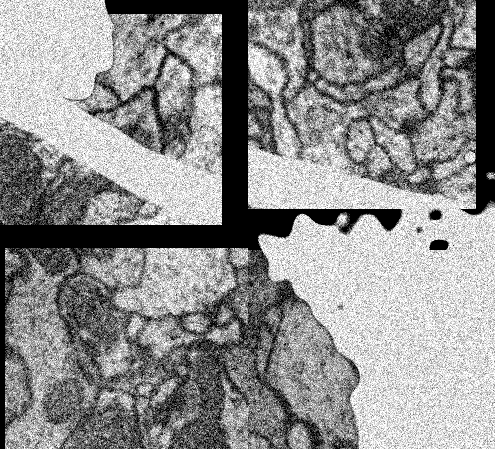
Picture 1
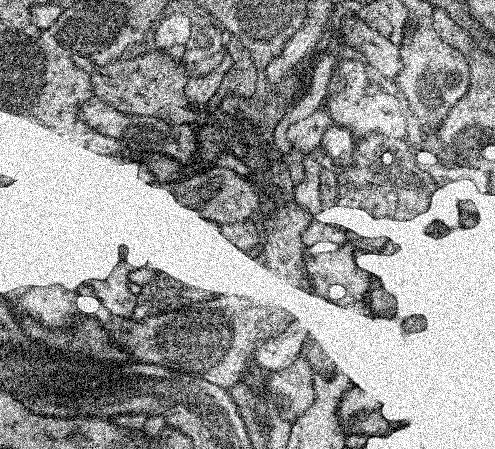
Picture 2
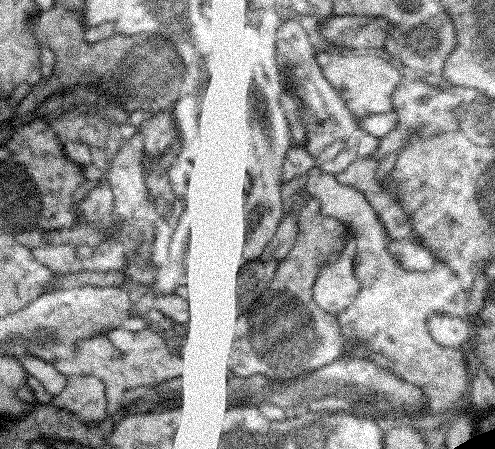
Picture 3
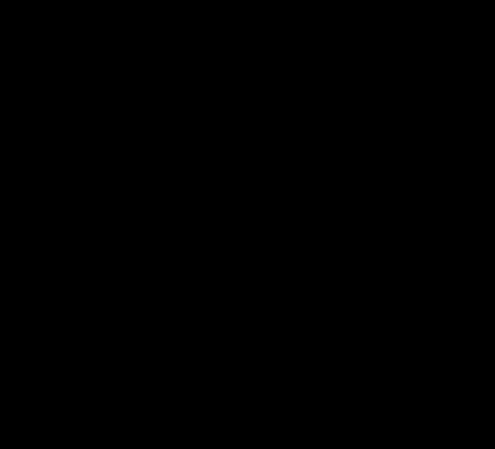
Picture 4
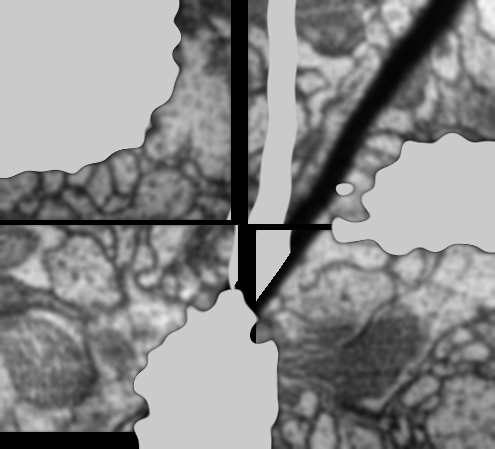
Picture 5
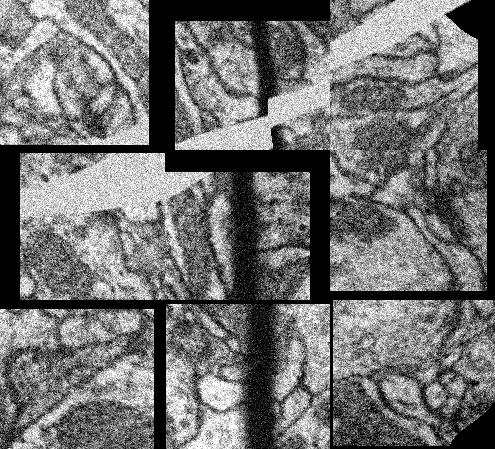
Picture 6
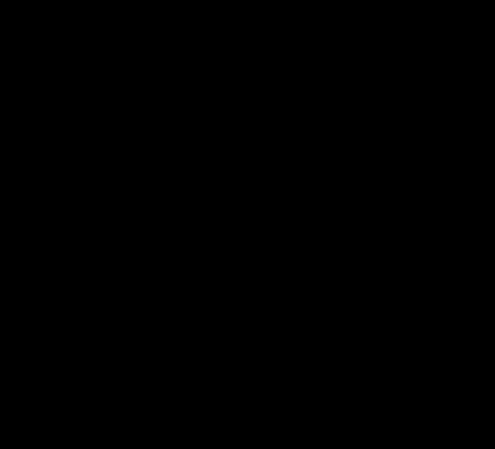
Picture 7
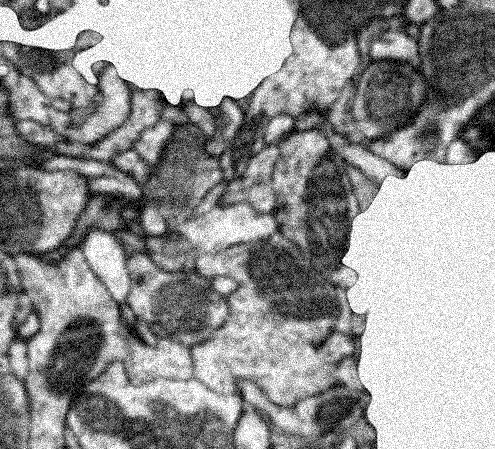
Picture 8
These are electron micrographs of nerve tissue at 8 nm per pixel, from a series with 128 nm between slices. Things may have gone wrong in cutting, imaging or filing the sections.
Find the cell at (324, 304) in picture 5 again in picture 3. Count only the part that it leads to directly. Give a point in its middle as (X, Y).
(385, 330)

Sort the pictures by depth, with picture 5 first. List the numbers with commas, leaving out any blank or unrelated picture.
5, 1, 8, 6, 3, 2

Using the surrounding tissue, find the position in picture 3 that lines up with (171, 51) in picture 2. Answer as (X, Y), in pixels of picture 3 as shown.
(88, 176)

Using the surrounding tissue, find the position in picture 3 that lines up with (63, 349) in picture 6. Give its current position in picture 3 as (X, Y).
(33, 270)

